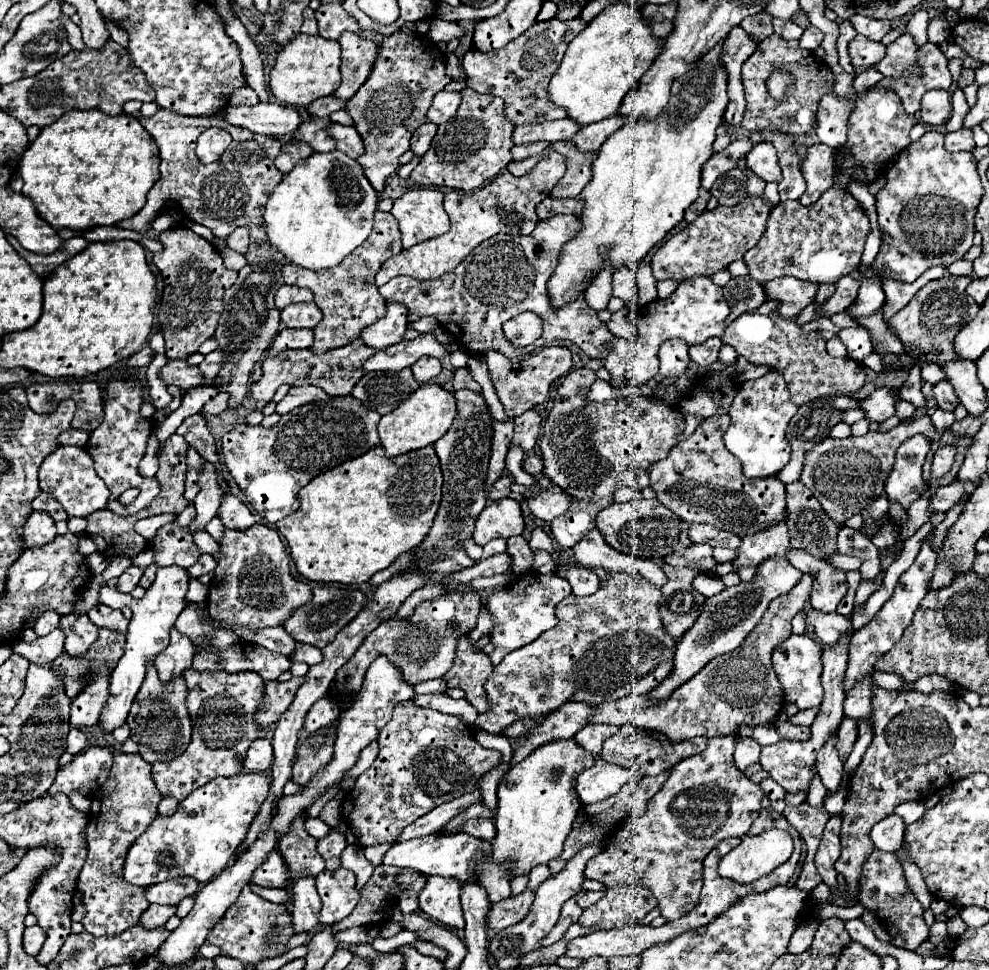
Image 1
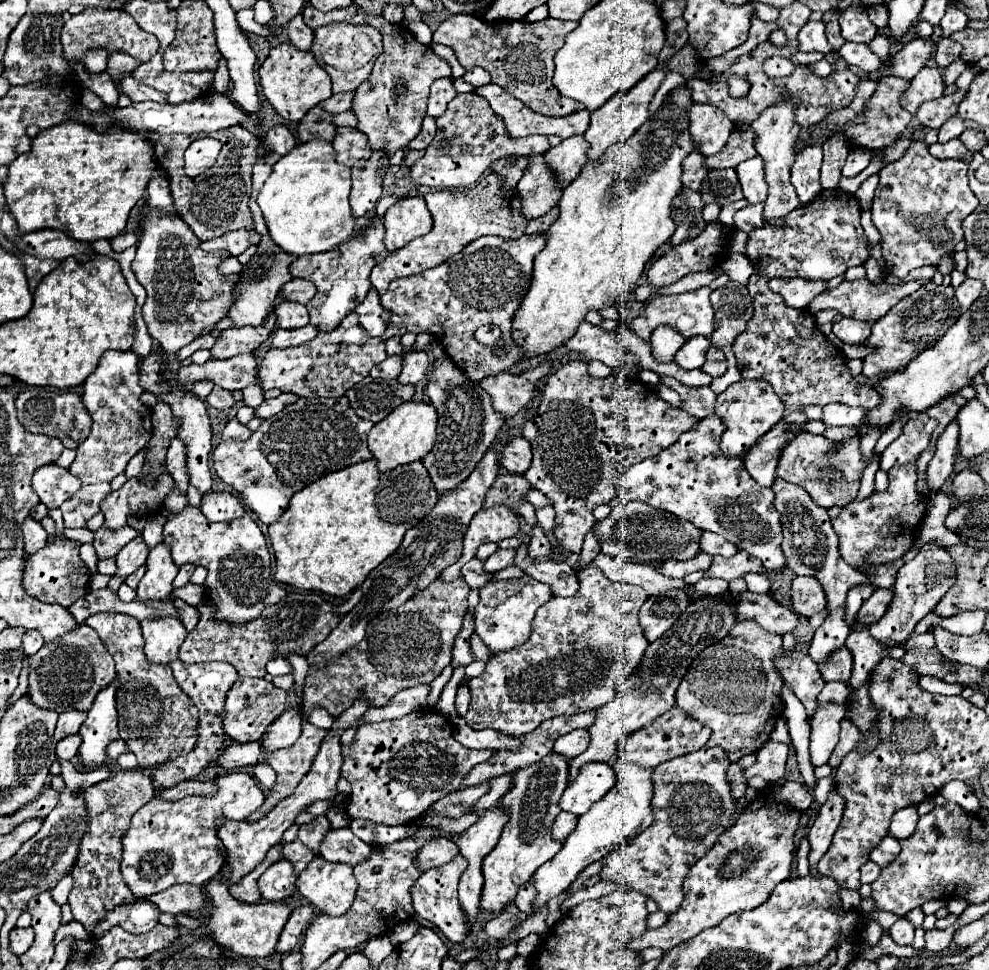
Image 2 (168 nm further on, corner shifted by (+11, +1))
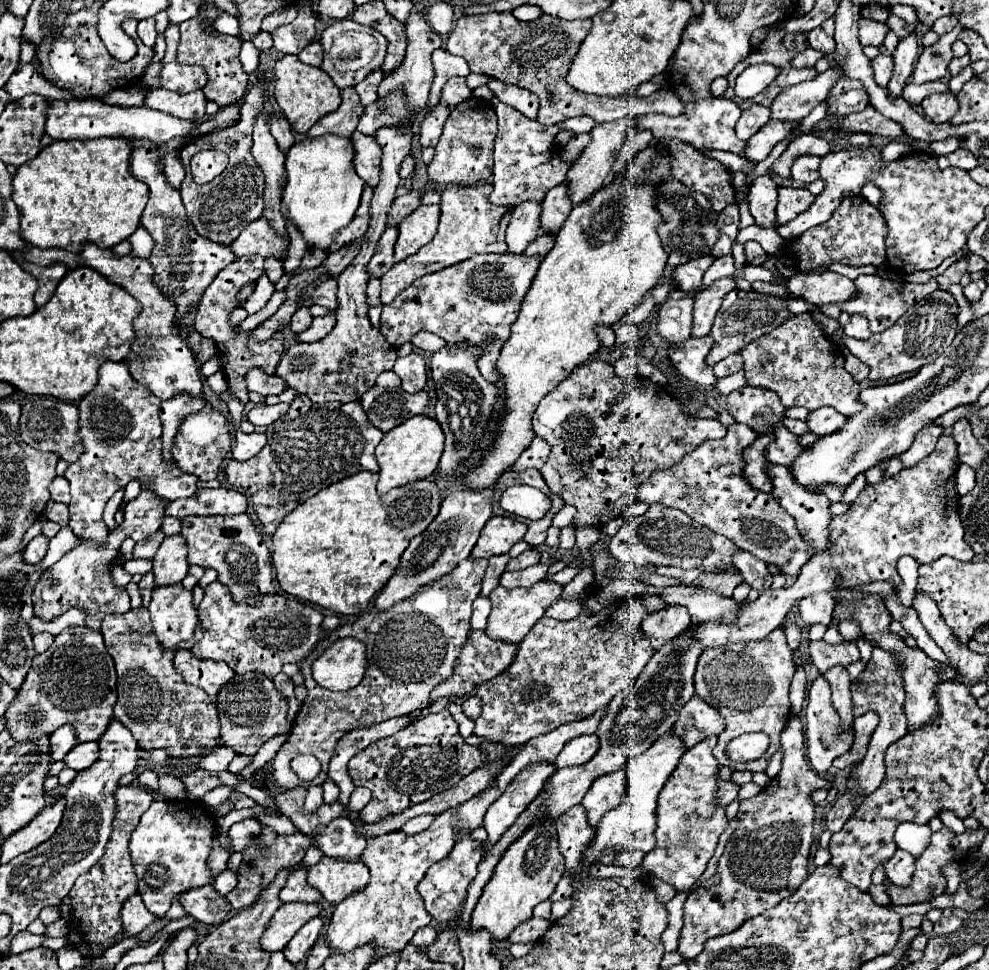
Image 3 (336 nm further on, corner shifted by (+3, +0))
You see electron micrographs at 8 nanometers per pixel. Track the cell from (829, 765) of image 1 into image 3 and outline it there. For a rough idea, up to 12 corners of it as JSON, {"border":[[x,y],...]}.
{"border":[[845,668],[823,674],[831,684],[831,704],[841,730],[851,732],[853,704]]}

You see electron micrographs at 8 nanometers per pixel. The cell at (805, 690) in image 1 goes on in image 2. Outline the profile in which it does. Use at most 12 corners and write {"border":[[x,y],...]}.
{"border":[[793,651],[777,657],[783,681],[811,719],[825,685],[817,663]]}

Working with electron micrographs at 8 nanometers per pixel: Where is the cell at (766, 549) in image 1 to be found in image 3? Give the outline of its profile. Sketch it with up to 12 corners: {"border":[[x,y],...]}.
{"border":[[737,568],[701,572],[693,586],[731,596],[743,582]]}

